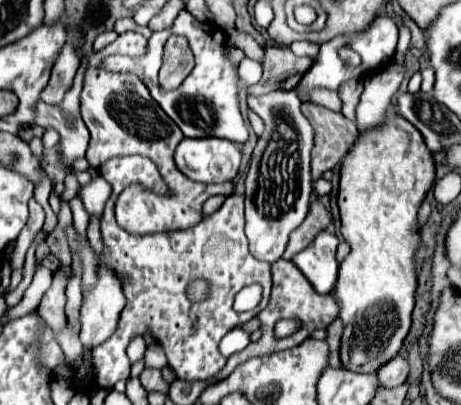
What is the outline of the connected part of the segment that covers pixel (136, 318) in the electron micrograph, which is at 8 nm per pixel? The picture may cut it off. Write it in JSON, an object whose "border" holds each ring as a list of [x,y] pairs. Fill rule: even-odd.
{"border":[[[129,156],[129,160],[109,160],[103,166],[99,166],[99,174],[105,180],[111,182],[113,194],[107,200],[103,216],[101,216],[103,250],[97,256],[97,260],[99,260],[101,266],[113,270],[117,278],[129,278],[129,282],[125,284],[125,290],[123,290],[123,294],[127,298],[127,306],[121,312],[119,328],[115,330],[115,334],[107,342],[94,348],[92,351],[96,382],[102,388],[112,389],[119,380],[129,378],[131,364],[129,364],[129,358],[127,358],[126,354],[127,346],[129,346],[129,342],[135,336],[145,336],[145,334],[151,334],[163,346],[163,350],[167,354],[167,362],[175,370],[179,380],[207,380],[207,378],[211,378],[213,374],[217,374],[225,366],[225,358],[217,350],[219,340],[231,328],[235,328],[237,324],[243,324],[243,322],[251,320],[253,316],[257,316],[267,306],[269,290],[271,290],[271,270],[269,270],[269,264],[255,260],[249,254],[249,250],[247,250],[247,236],[243,232],[243,226],[245,226],[243,196],[231,194],[217,212],[213,212],[209,216],[203,216],[201,224],[197,224],[191,230],[169,232],[169,234],[153,234],[153,236],[133,236],[133,234],[127,234],[115,222],[115,200],[117,200],[117,196],[131,184],[141,184],[141,186],[145,186],[145,188],[149,188],[149,190],[153,190],[153,192],[163,196],[163,194],[169,193],[165,182],[161,180],[159,172],[155,170],[155,164],[151,160],[147,160],[147,158],[143,158],[143,156]],[[197,278],[203,278],[209,284],[209,296],[207,296],[207,300],[201,300],[201,302],[193,304],[187,298],[187,286],[193,280],[197,280]],[[253,282],[263,286],[261,302],[253,310],[235,312],[233,310],[233,300],[235,300],[237,292],[241,288],[253,284]]]}

